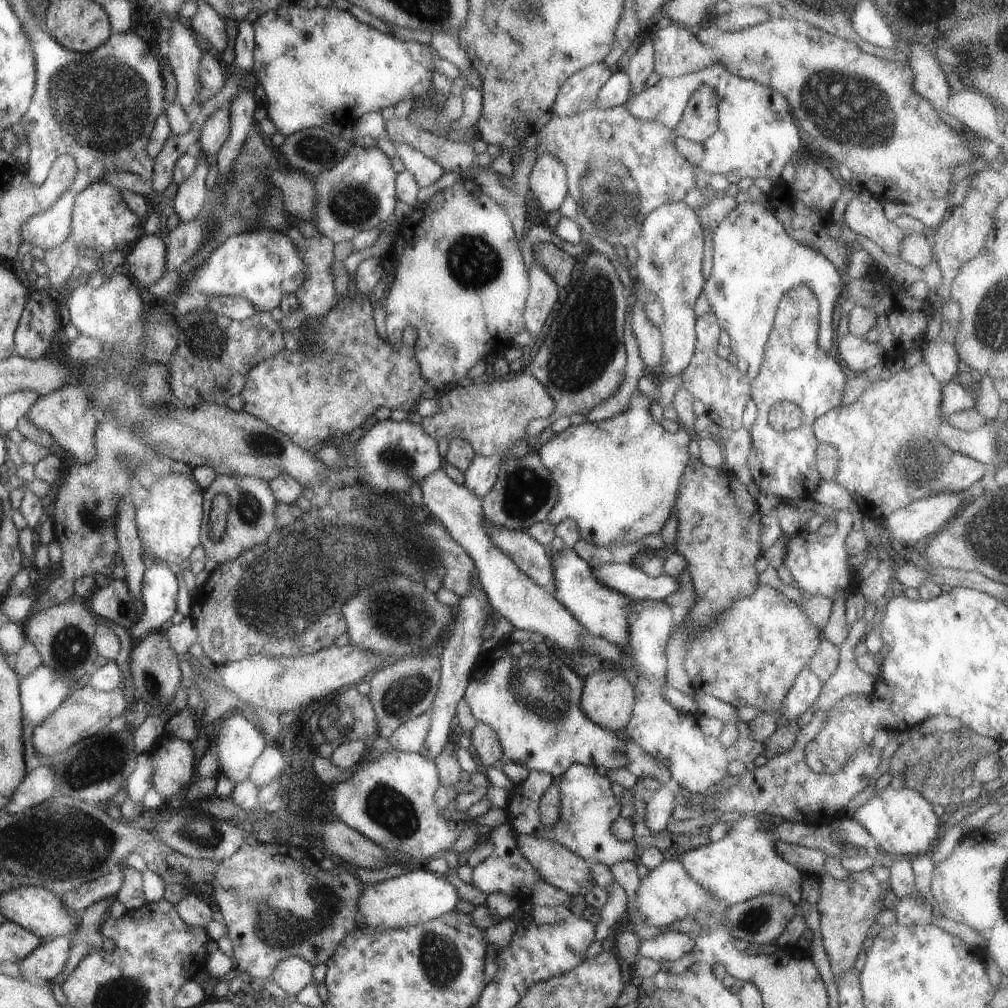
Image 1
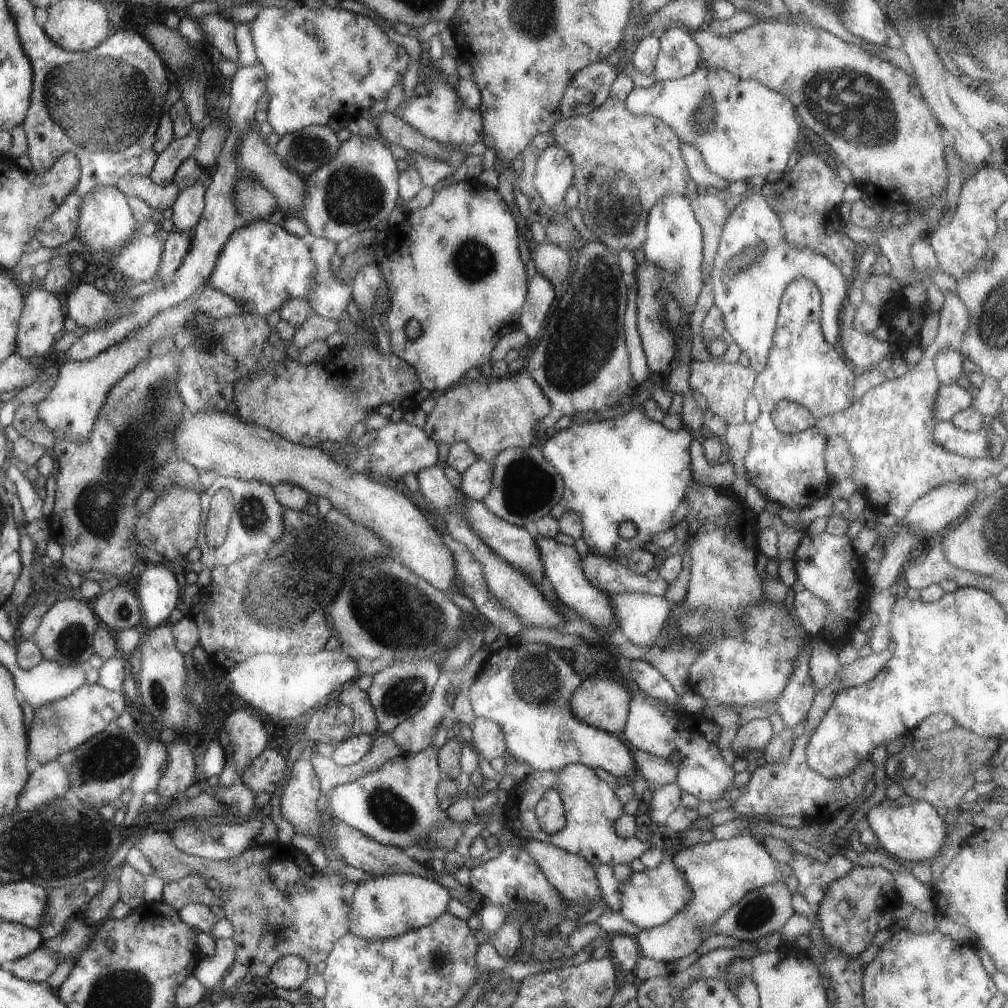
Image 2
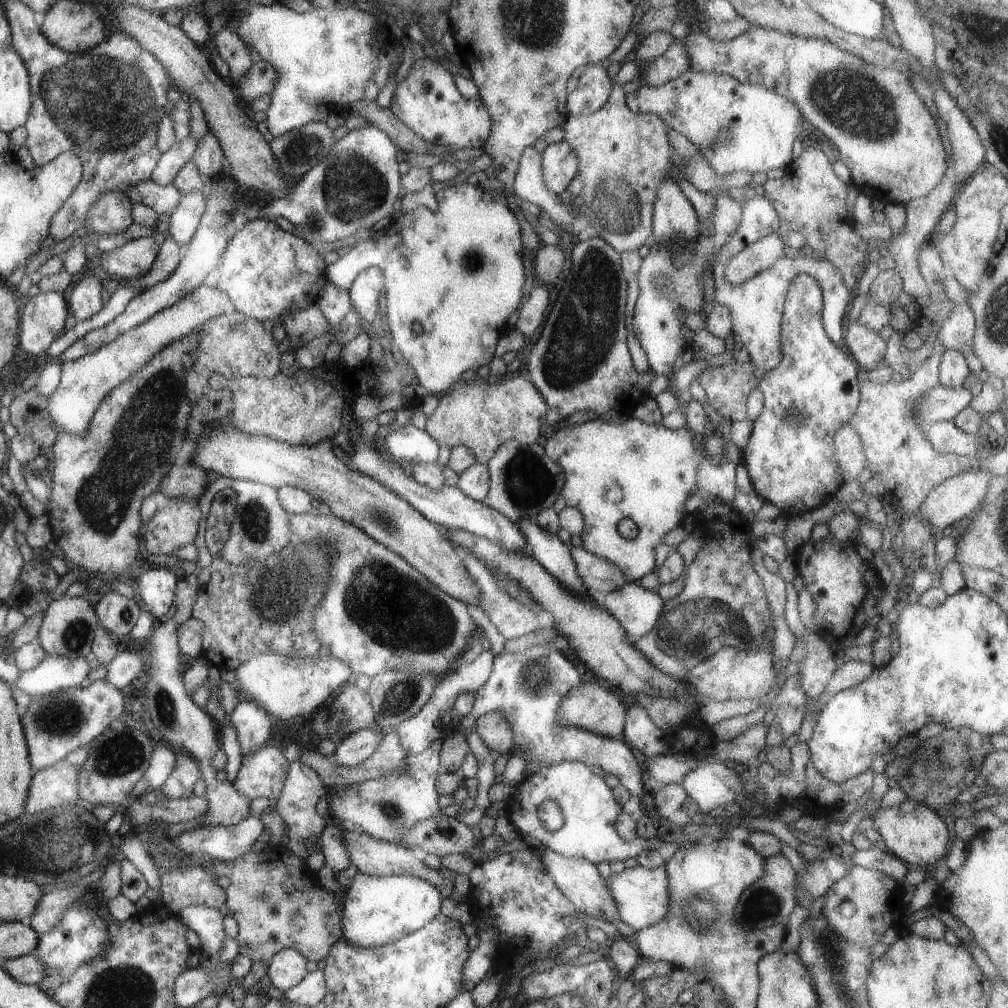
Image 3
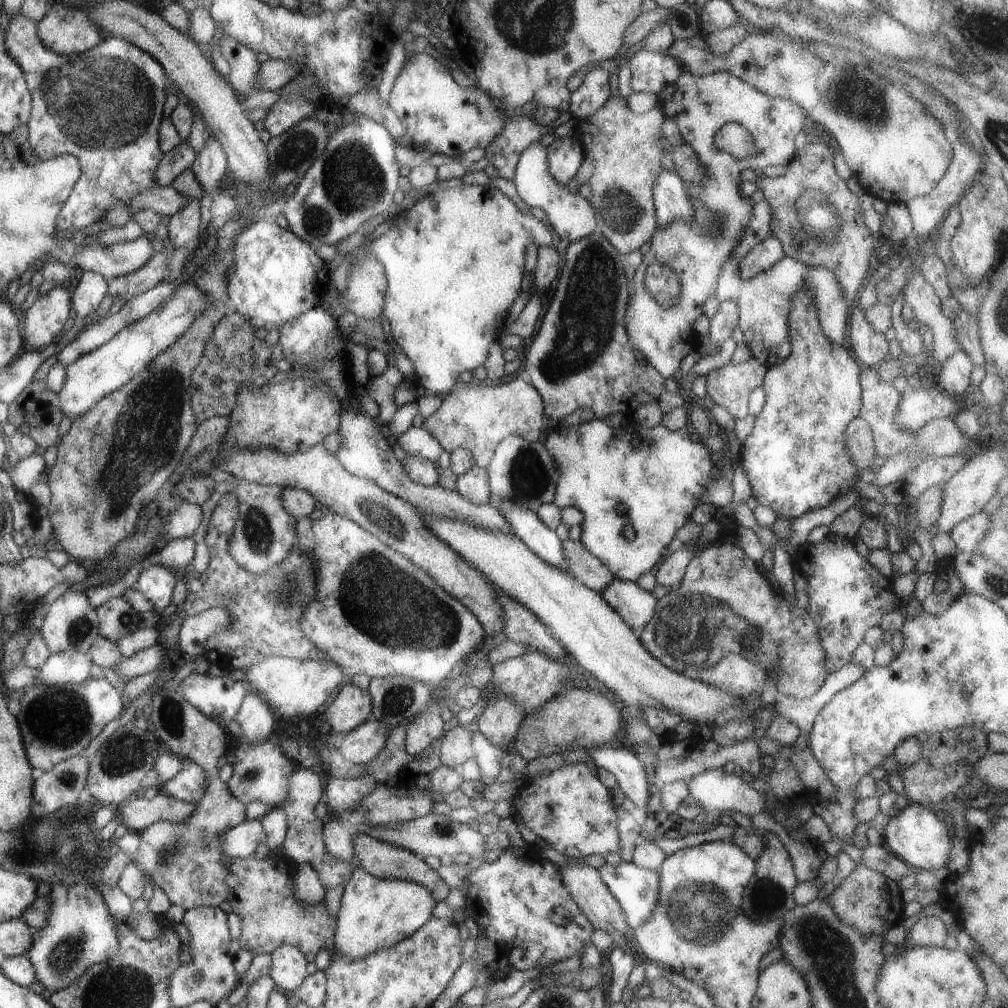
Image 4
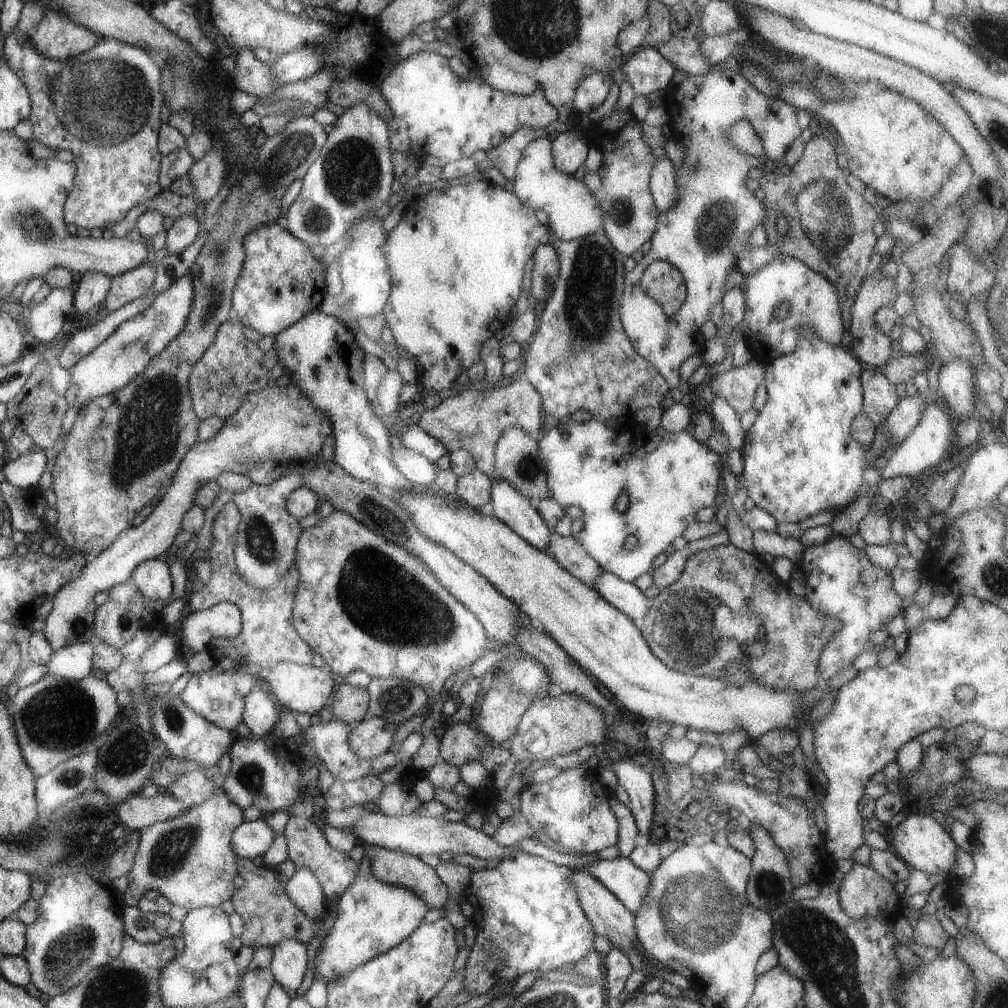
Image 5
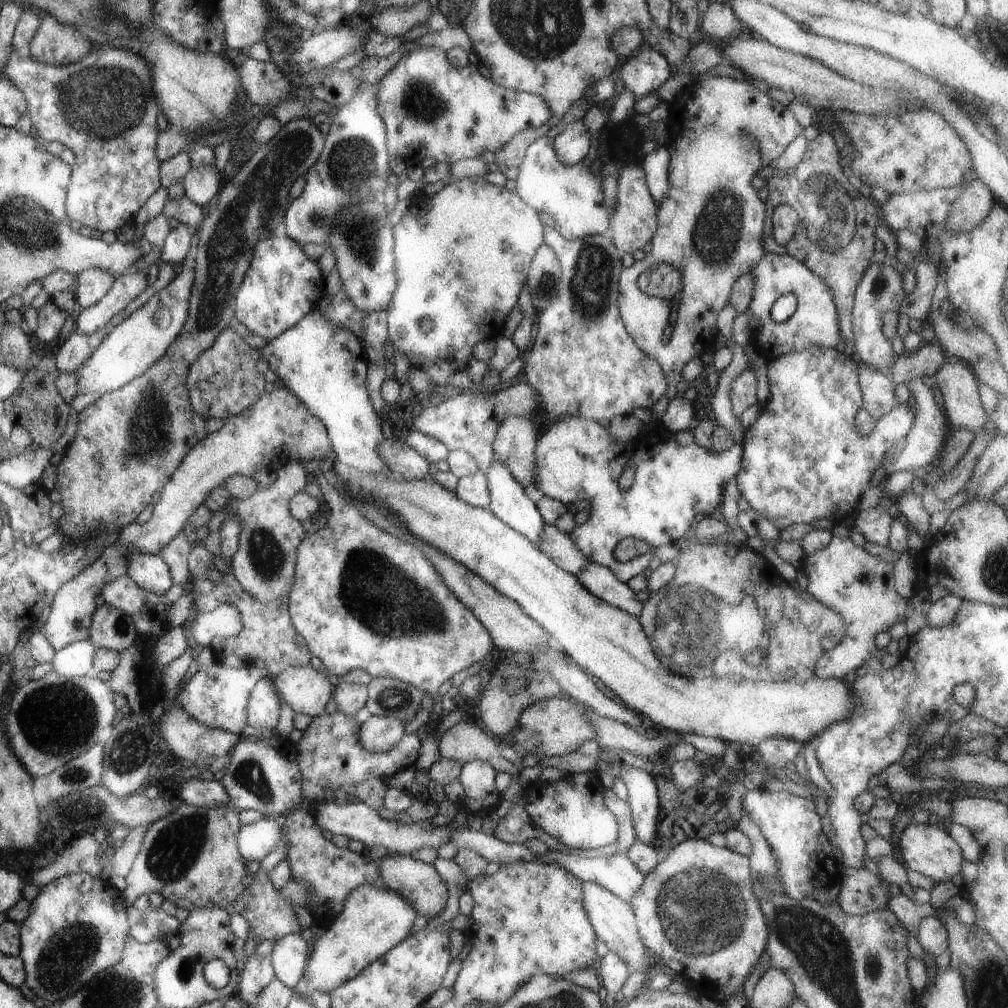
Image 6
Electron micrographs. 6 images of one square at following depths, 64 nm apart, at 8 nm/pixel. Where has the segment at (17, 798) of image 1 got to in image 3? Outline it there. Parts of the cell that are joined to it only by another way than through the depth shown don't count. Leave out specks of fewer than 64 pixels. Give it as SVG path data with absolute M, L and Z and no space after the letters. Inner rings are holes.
M63 758L49 766L39 770L27 790L25 800L25 812L35 814L47 808L57 808L63 804L71 804L77 800L77 764L69 764Z

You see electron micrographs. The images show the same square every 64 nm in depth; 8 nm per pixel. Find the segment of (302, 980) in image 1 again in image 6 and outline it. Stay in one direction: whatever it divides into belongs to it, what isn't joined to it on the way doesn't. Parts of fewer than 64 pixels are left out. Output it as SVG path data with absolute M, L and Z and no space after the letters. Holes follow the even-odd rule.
M289 933L276 940L269 954L274 978L293 990L303 972L309 951L299 933Z

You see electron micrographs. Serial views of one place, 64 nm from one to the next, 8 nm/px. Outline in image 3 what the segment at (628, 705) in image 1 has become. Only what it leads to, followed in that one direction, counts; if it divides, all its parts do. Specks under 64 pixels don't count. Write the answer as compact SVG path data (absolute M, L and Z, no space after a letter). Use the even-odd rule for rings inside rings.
M588 675L585 680L565 692L556 708L556 722L566 727L579 727L585 732L589 731L602 737L620 739L626 713L625 708L615 694L611 694L609 690L601 688L599 684L589 681Z

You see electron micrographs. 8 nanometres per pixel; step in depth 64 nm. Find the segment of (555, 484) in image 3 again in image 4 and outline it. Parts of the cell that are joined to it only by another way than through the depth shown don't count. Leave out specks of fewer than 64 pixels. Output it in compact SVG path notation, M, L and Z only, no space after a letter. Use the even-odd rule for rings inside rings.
M506 434L497 443L484 469L490 488L487 504L495 508L501 499L511 499L535 513L540 504L551 503L554 499L554 484L557 476L555 465L538 441L527 442L519 435Z

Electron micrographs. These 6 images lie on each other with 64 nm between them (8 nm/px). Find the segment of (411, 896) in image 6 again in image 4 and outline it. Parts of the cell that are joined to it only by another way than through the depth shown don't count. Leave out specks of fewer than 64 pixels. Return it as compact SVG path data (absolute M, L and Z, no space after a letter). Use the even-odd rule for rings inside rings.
M361 832L354 836L353 852L353 855L357 856L357 860L359 860L359 867L364 868L369 874L381 880L399 879L420 884L430 890L436 903L445 900L447 893L451 889L431 867L425 864L423 857L408 850L379 842Z

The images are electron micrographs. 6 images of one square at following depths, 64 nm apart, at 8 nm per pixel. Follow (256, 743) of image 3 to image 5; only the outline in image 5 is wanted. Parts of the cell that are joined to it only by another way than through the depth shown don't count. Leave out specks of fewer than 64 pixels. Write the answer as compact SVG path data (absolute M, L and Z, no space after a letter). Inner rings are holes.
M261 683L253 685L245 695L242 712L242 722L249 728L249 737L268 736L277 721L278 709L274 698Z

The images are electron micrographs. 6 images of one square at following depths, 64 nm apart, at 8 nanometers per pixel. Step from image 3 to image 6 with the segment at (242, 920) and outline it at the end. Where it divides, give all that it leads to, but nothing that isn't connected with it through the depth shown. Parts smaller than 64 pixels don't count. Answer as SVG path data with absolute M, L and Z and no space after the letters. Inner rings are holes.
M244 864L244 874L250 875L253 880L251 884L244 887L242 893L230 904L235 913L240 914L248 924L248 936L254 938L257 942L269 940L275 942L282 936L289 933L299 933L301 930L295 919L291 906L287 899L280 897L278 891L273 888L268 875L257 870L256 873L249 873Z

